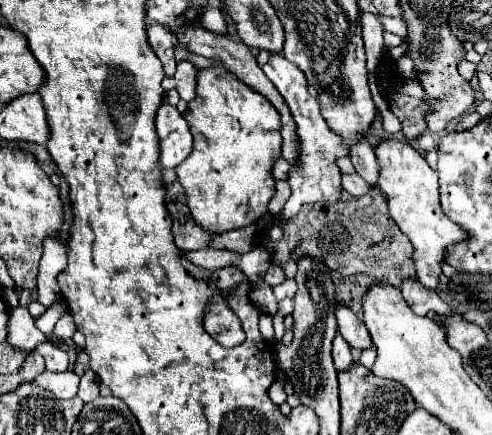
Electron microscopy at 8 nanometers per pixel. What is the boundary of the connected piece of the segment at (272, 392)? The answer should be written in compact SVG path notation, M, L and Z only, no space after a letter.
M275 381L275 383L271 385L271 389L269 389L269 397L271 397L271 401L273 401L275 405L285 403L287 393L285 393L285 389L283 389L283 383L281 383L281 381Z

